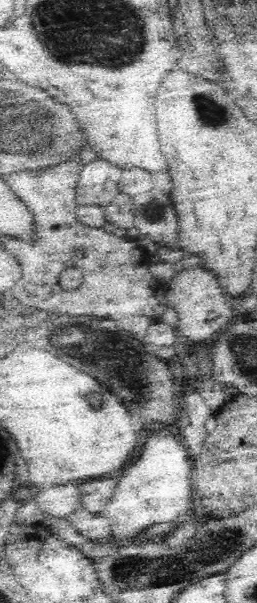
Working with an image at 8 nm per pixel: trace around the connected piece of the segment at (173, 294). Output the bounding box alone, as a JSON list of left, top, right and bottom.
[166,265,234,344]

